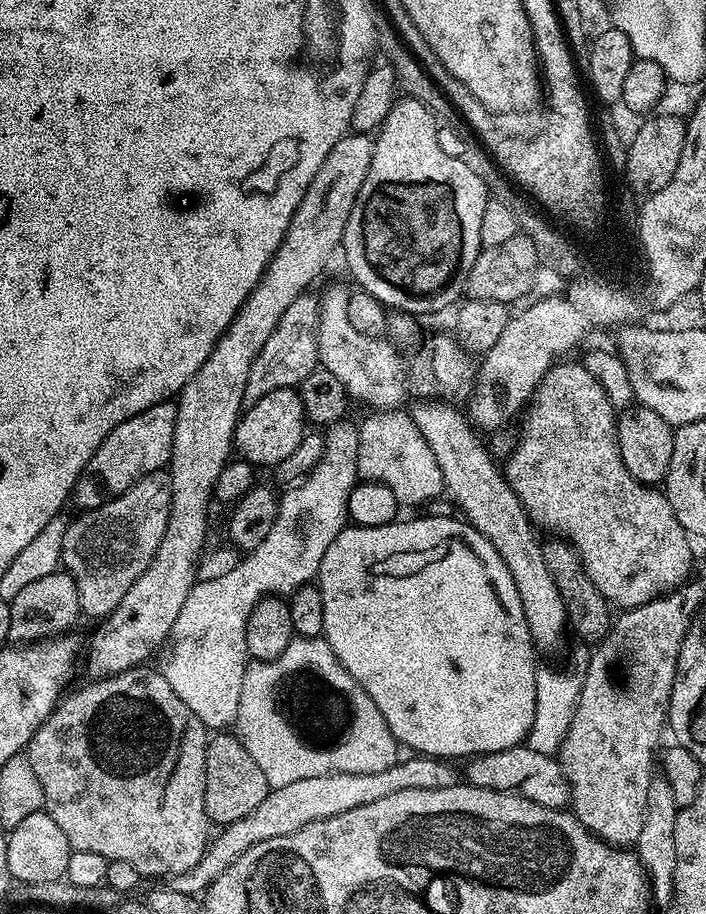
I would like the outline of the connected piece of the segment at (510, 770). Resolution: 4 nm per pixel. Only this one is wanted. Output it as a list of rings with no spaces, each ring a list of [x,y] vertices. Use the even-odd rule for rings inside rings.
[[[517,746],[473,756],[465,764],[468,765],[464,772],[462,768],[463,779],[476,788],[518,793],[522,798],[530,798],[530,802],[538,802],[538,806],[562,809],[569,807],[568,780],[564,777],[564,771],[560,769],[560,761],[556,756],[538,754],[538,750]]]

